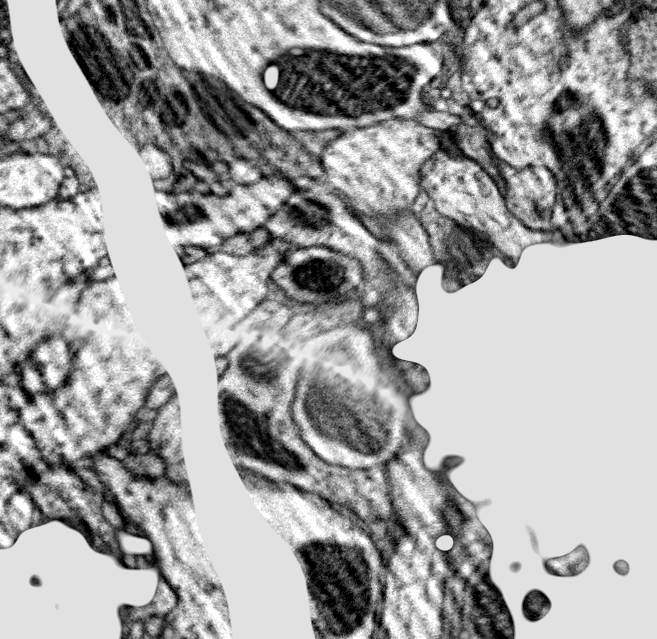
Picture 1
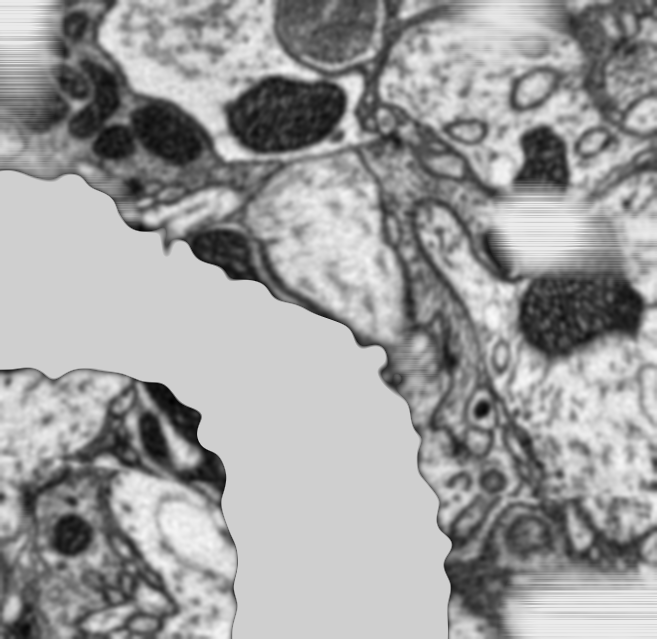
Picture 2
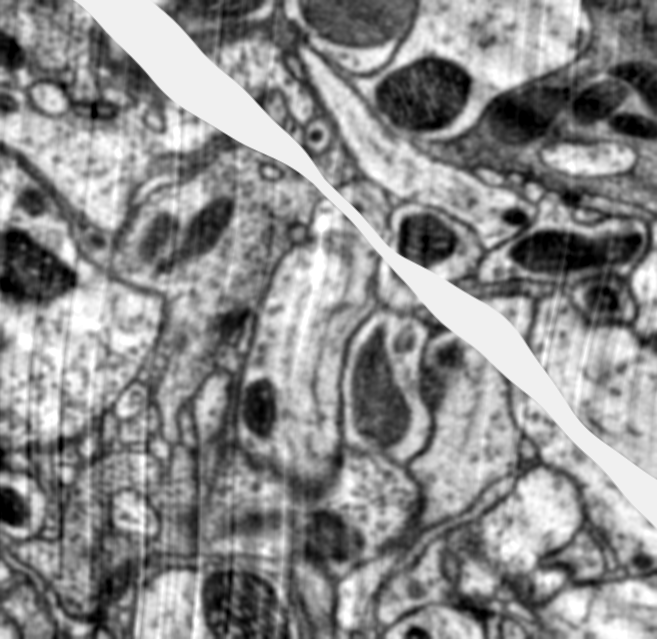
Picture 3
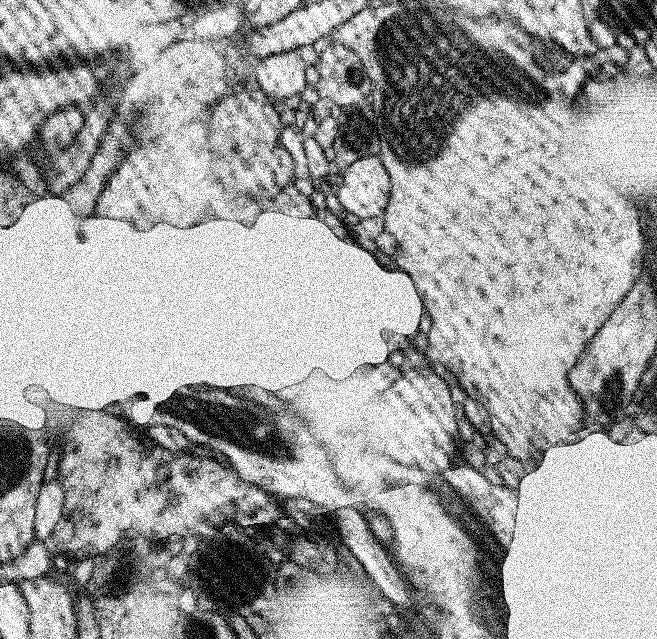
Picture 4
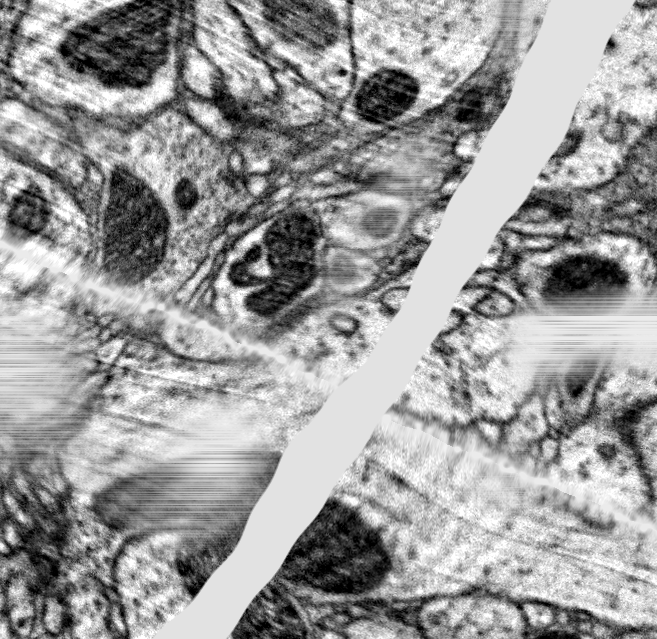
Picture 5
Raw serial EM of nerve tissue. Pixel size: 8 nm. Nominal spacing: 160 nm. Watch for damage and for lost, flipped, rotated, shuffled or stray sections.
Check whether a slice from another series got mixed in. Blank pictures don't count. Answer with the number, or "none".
4

